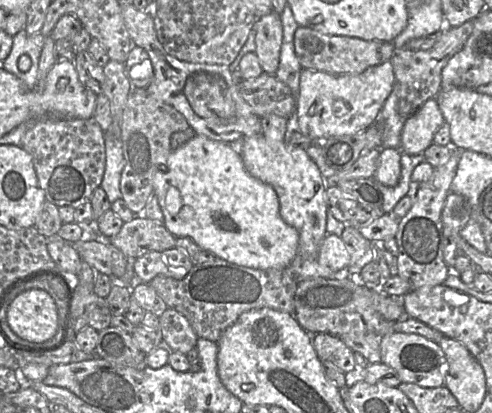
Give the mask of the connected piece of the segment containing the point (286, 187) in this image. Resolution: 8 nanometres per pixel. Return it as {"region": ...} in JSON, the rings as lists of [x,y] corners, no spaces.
{"region":[[[263,134],[246,137],[241,141],[241,157],[248,173],[271,185],[276,191],[282,219],[299,233],[299,247],[289,268],[300,280],[325,278],[342,280],[351,277],[347,270],[332,271],[318,261],[320,246],[327,235],[329,182],[322,176],[318,166],[304,148],[266,138]]]}

